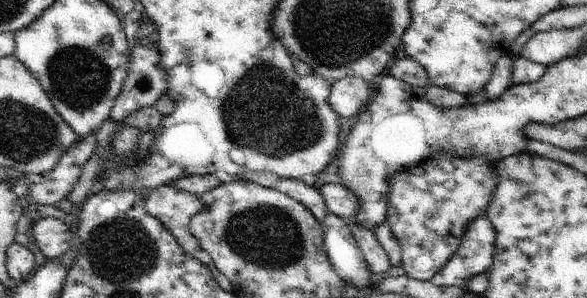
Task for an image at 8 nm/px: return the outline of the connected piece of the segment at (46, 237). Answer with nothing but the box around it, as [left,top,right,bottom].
[29,217,72,260]

